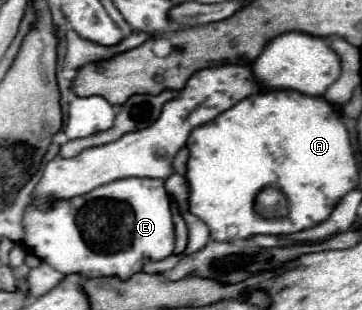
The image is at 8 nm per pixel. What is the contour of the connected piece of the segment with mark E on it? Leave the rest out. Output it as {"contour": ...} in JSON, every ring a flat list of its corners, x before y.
{"contour":[[128,177,100,185,82,197,62,201,62,205,56,205,54,209,50,209,50,213,38,213,38,209,30,209,28,205,24,213,24,247,64,275,78,273,82,277,120,277,122,281,126,281,134,273,142,271,144,259,160,261,174,253,176,235,170,203,172,201,164,189,164,179]]}

